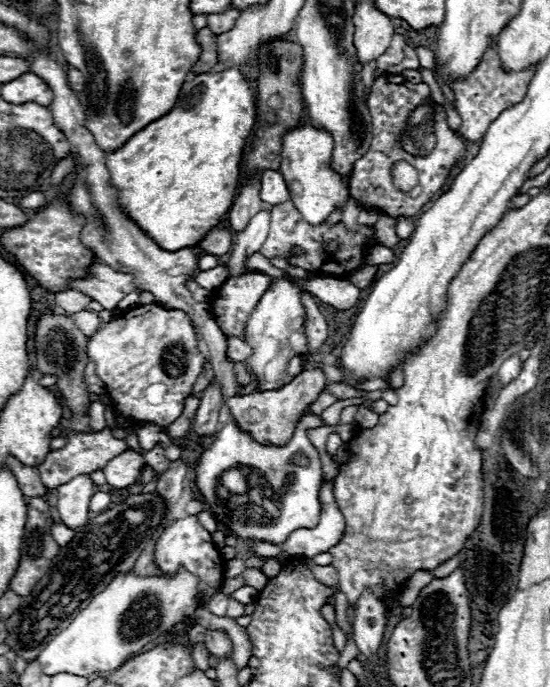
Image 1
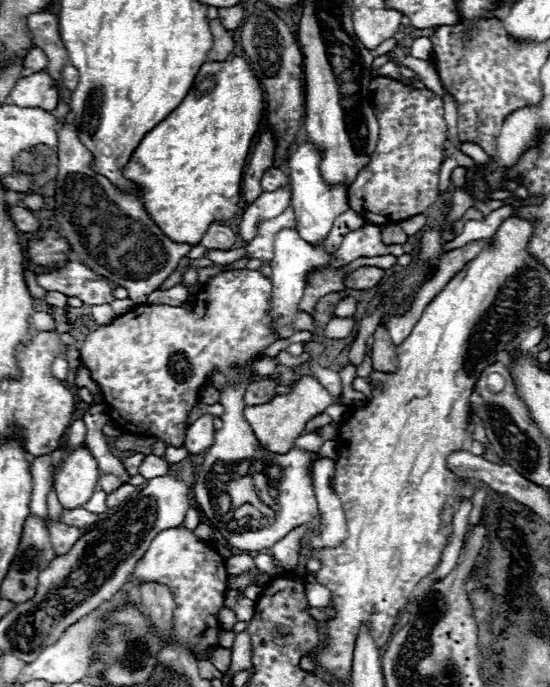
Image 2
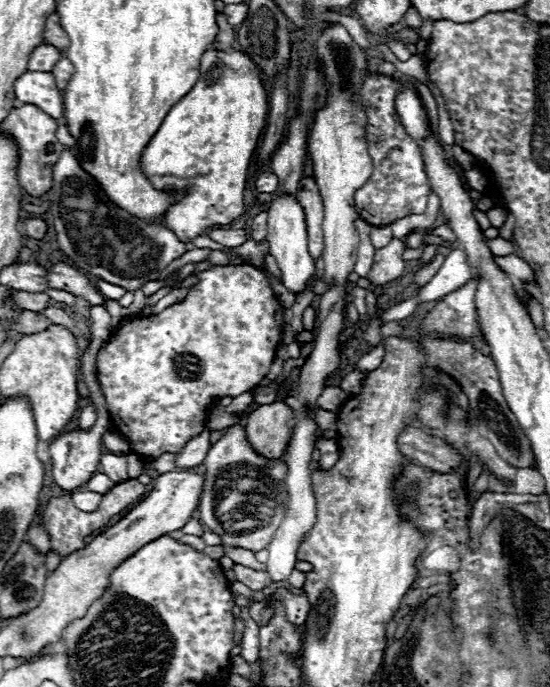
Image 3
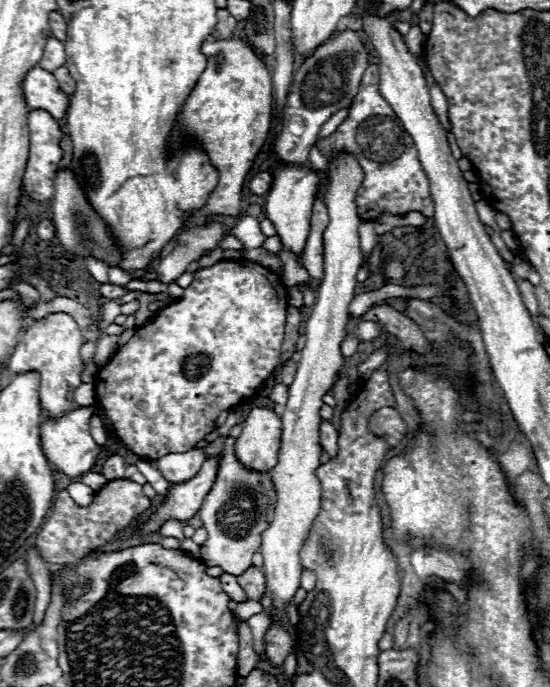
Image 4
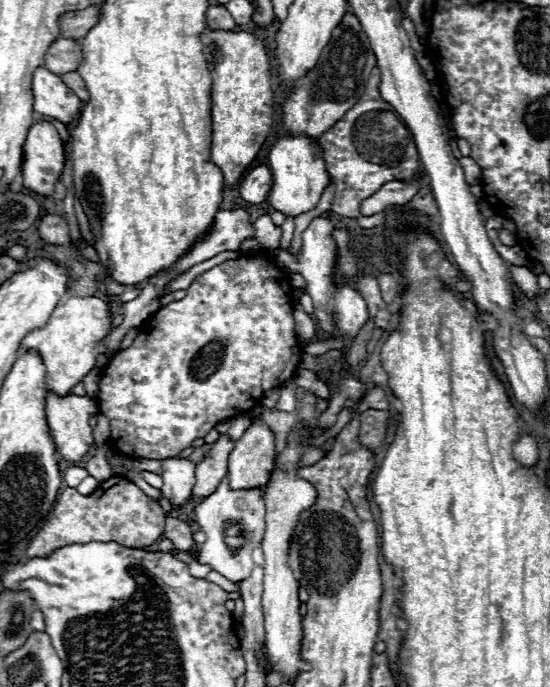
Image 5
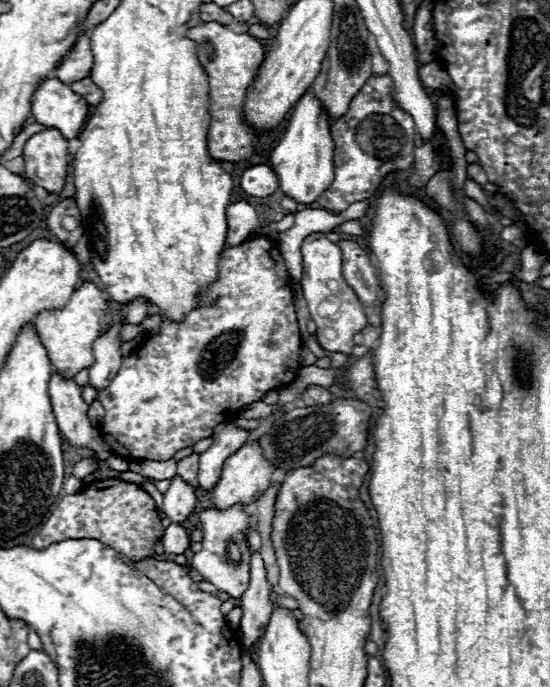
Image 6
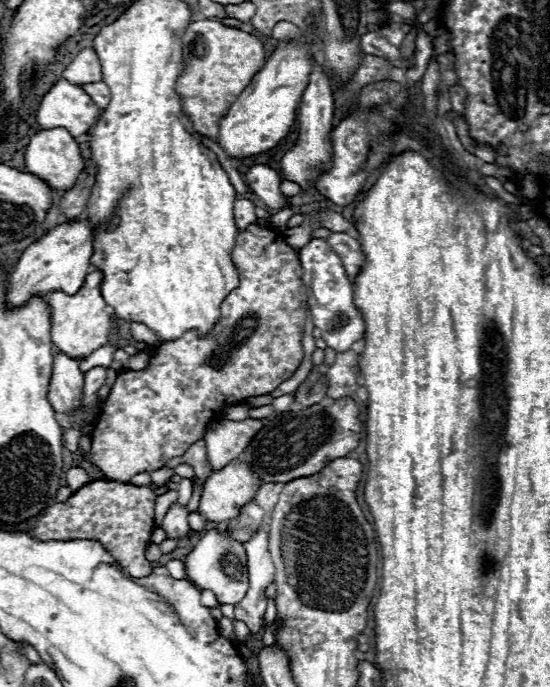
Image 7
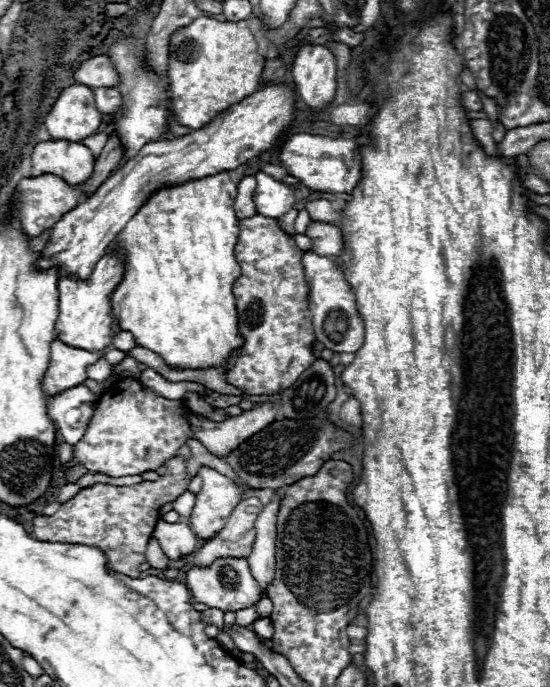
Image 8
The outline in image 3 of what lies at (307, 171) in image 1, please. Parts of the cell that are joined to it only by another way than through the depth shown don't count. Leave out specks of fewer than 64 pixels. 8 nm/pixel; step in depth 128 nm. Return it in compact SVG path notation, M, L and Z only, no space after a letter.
M308 176L302 178L302 182L298 184L296 198L306 212L310 256L314 260L318 260L322 256L322 248L324 248L324 234L322 234L324 206L322 206L322 198L320 198L320 192L318 192L318 186L316 186L314 178L308 178Z

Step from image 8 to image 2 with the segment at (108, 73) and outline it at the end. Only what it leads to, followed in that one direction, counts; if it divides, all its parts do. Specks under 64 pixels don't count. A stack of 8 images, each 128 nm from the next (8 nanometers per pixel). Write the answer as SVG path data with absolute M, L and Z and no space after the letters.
M32 48L30 54L24 60L24 70L22 76L26 74L36 74L38 70L46 70L48 68L48 56L40 50L40 48Z

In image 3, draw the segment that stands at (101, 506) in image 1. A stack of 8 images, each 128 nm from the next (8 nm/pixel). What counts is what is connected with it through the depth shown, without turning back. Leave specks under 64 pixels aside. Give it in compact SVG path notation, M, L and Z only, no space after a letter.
M78 490L72 494L72 502L74 506L78 506L80 510L96 510L98 508L98 502L102 500L102 496L98 492L90 492L90 490Z

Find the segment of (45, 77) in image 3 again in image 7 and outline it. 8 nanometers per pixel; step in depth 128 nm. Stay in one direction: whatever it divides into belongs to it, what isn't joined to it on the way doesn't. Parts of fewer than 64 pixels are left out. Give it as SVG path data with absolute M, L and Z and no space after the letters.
M60 80L42 98L36 120L44 130L62 126L74 138L78 138L90 132L100 114L102 110L92 102L82 86Z

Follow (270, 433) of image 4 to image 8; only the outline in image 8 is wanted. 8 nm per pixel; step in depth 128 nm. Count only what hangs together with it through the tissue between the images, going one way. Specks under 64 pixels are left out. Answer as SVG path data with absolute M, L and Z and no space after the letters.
M200 466L198 476L202 478L202 488L196 494L188 526L200 540L210 540L218 530L222 530L226 518L242 500L242 494L230 478L222 476L214 468Z

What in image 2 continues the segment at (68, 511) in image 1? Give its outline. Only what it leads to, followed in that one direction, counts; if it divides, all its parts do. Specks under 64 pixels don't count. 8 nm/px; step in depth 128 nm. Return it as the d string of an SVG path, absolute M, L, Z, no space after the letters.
M86 446L68 452L54 482L60 504L68 510L86 504L96 490L100 474L98 462Z

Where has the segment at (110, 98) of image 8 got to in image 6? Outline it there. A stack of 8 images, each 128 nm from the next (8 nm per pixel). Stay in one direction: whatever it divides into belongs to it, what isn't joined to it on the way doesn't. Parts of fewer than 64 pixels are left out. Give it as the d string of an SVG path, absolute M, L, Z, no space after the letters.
M84 78L84 80L74 82L70 88L72 88L76 94L82 94L82 96L90 102L90 106L96 106L96 104L102 102L102 90L100 90L90 78Z

